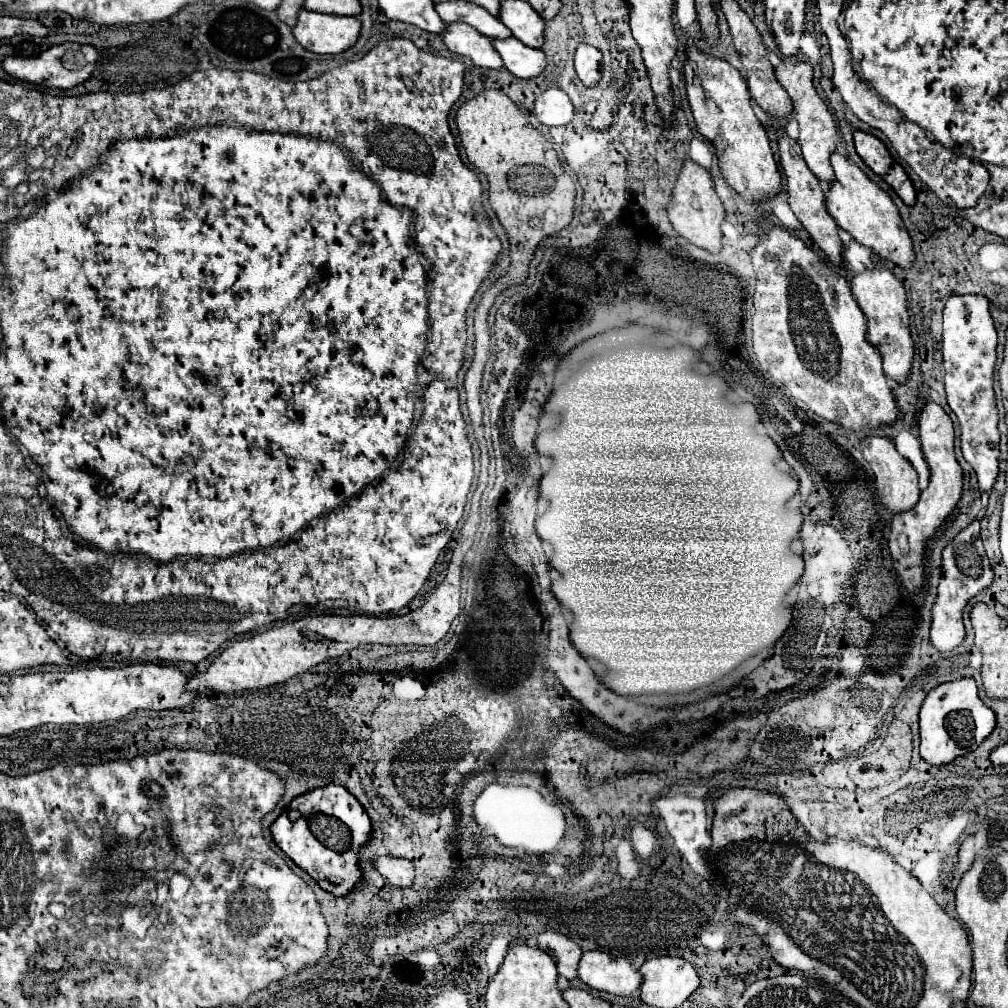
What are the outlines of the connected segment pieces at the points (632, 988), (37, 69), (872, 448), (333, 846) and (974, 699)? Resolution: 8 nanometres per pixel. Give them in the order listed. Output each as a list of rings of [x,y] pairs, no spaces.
[[[583,952],[579,978],[591,988],[615,996],[637,994],[641,986],[641,974],[631,968],[627,958],[611,958],[605,952]]]
[[[65,42],[65,44],[57,44],[47,48],[45,52],[41,52],[35,58],[23,58],[23,56],[9,56],[3,62],[3,68],[25,82],[31,84],[43,84],[43,86],[51,86],[51,88],[73,88],[77,84],[83,84],[85,80],[89,80],[93,76],[95,64],[99,62],[101,52],[93,46],[87,44],[75,44],[75,42]]]
[[[867,436],[863,440],[863,456],[869,462],[869,466],[873,468],[875,474],[875,488],[877,488],[877,496],[883,508],[887,508],[893,514],[905,512],[909,508],[915,508],[915,504],[919,502],[919,486],[917,486],[917,472],[913,470],[913,466],[895,450],[895,444],[889,438],[881,438],[881,436]]]
[[[329,784],[325,788],[315,788],[305,796],[297,796],[289,808],[299,810],[301,820],[291,822],[289,816],[283,814],[273,822],[271,834],[277,846],[323,890],[339,898],[353,892],[363,878],[359,848],[371,840],[371,818],[359,800],[347,788]]]
[[[973,678],[947,682],[929,692],[921,706],[919,730],[921,730],[921,758],[931,766],[947,766],[955,758],[973,752],[995,728],[995,714],[987,708],[979,696]]]

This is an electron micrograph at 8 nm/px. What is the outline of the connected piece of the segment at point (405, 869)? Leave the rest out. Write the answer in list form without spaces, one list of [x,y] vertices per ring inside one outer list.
[[[377,858],[375,860],[375,868],[387,876],[387,880],[393,886],[411,886],[415,880],[415,866],[409,860],[401,860],[401,858]]]

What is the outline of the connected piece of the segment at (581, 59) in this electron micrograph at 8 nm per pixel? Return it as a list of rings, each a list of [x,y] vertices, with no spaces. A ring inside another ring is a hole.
[[[581,44],[575,50],[575,70],[579,80],[593,88],[597,86],[597,82],[601,80],[601,72],[603,72],[603,56],[597,48],[589,46],[589,44]]]

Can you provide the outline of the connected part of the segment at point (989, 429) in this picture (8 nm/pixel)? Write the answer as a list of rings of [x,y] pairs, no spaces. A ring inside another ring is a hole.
[[[983,294],[951,296],[943,310],[943,366],[947,404],[961,426],[961,452],[973,466],[981,488],[991,488],[999,472],[999,430],[993,394],[997,332]]]

